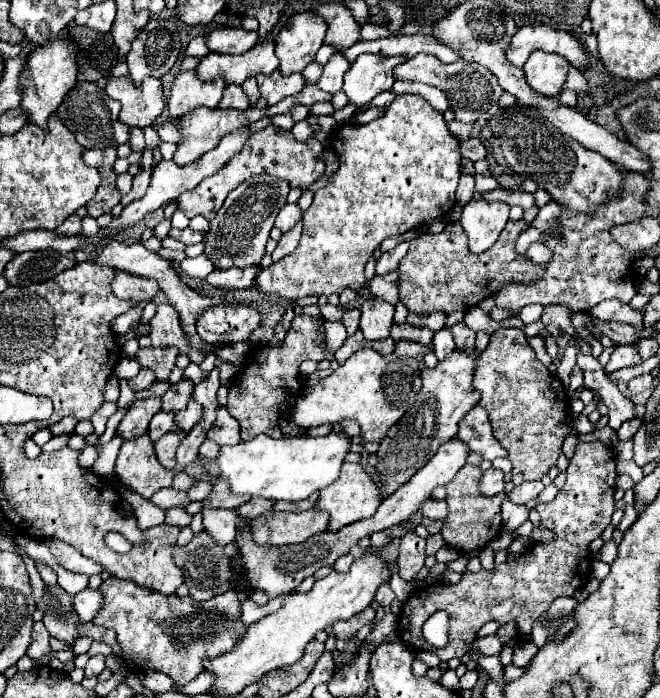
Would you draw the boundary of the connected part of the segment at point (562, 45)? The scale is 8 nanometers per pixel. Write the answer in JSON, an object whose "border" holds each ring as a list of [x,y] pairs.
{"border":[[[544,24],[522,26],[508,48],[508,60],[516,66],[524,66],[524,62],[534,50],[560,54],[580,70],[590,66],[590,56],[584,52],[580,42],[566,30],[558,30]]]}

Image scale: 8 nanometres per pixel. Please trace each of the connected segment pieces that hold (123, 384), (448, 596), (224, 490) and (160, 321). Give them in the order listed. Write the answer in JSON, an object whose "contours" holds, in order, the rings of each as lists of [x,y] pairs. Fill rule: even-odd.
{"contours":[[[[120,378],[120,398],[118,398],[118,408],[130,406],[134,400],[134,392],[128,388],[128,380]]],[[[580,442],[576,446],[576,454],[574,458],[570,460],[570,466],[568,466],[568,472],[566,472],[566,484],[564,488],[558,492],[558,496],[548,502],[548,504],[538,504],[536,510],[540,512],[540,526],[542,528],[548,528],[554,532],[554,538],[548,541],[536,542],[536,551],[534,546],[528,548],[528,552],[524,552],[520,556],[520,560],[516,562],[506,562],[506,564],[500,564],[494,568],[494,572],[486,572],[486,570],[480,570],[478,574],[472,574],[472,572],[464,572],[462,574],[462,580],[458,584],[442,584],[442,582],[434,582],[430,586],[424,586],[420,590],[416,590],[402,606],[402,614],[400,614],[400,620],[398,620],[398,634],[400,634],[400,640],[408,646],[408,648],[414,648],[414,650],[432,650],[434,654],[438,654],[438,658],[442,662],[458,656],[462,658],[464,654],[468,654],[468,648],[470,644],[476,640],[476,634],[478,630],[490,622],[490,620],[496,620],[500,626],[508,624],[508,622],[516,622],[518,624],[518,636],[522,640],[528,640],[530,638],[530,632],[532,632],[532,624],[534,620],[546,612],[546,608],[558,598],[558,596],[572,596],[578,588],[582,588],[586,582],[590,579],[590,566],[592,562],[592,555],[590,553],[590,542],[594,538],[598,538],[604,528],[610,524],[612,520],[612,512],[616,510],[614,506],[614,490],[616,490],[616,454],[612,448],[608,448],[606,444],[602,442]],[[436,610],[444,610],[448,612],[450,617],[449,621],[449,633],[448,644],[444,648],[434,648],[430,644],[426,644],[424,636],[422,636],[422,624],[436,612]]],[[[220,478],[210,496],[204,500],[204,508],[238,508],[242,504],[246,504],[250,500],[250,496],[238,496],[238,494],[232,494],[230,488],[228,488],[228,482],[224,478]]],[[[158,304],[156,316],[150,320],[150,340],[158,348],[176,346],[180,352],[186,352],[194,364],[200,364],[204,360],[202,352],[194,352],[180,328],[178,312],[170,304]]]]}

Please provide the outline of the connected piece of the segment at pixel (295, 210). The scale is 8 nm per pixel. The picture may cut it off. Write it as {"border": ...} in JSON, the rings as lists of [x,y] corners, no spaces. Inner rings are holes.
{"border":[[[286,203],[278,213],[274,226],[285,233],[301,221],[302,215],[303,213],[298,204]]]}

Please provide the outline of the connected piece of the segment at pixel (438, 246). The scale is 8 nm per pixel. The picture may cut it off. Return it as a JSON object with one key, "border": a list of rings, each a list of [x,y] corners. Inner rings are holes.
{"border":[[[524,220],[508,222],[498,242],[482,254],[472,254],[468,250],[468,238],[458,222],[448,224],[440,234],[422,234],[410,242],[408,254],[398,266],[398,284],[400,300],[408,306],[410,312],[430,314],[430,312],[456,312],[470,310],[478,306],[480,300],[494,296],[498,288],[510,282],[534,282],[542,276],[542,266],[534,264],[526,256],[516,254],[514,246],[518,236],[528,230]]]}

